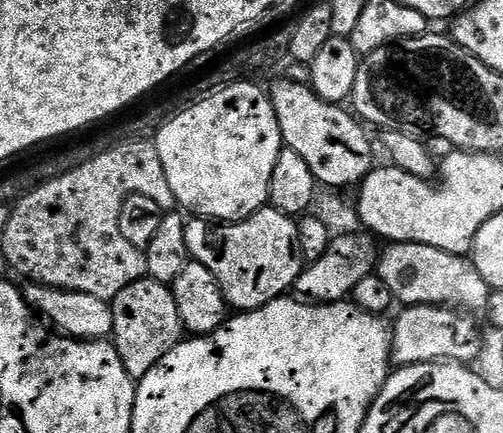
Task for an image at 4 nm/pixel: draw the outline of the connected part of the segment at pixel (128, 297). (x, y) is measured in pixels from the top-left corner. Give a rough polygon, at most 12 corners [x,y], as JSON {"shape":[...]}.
{"shape":[[169,283],[110,299],[124,371],[143,378],[185,337]]}

